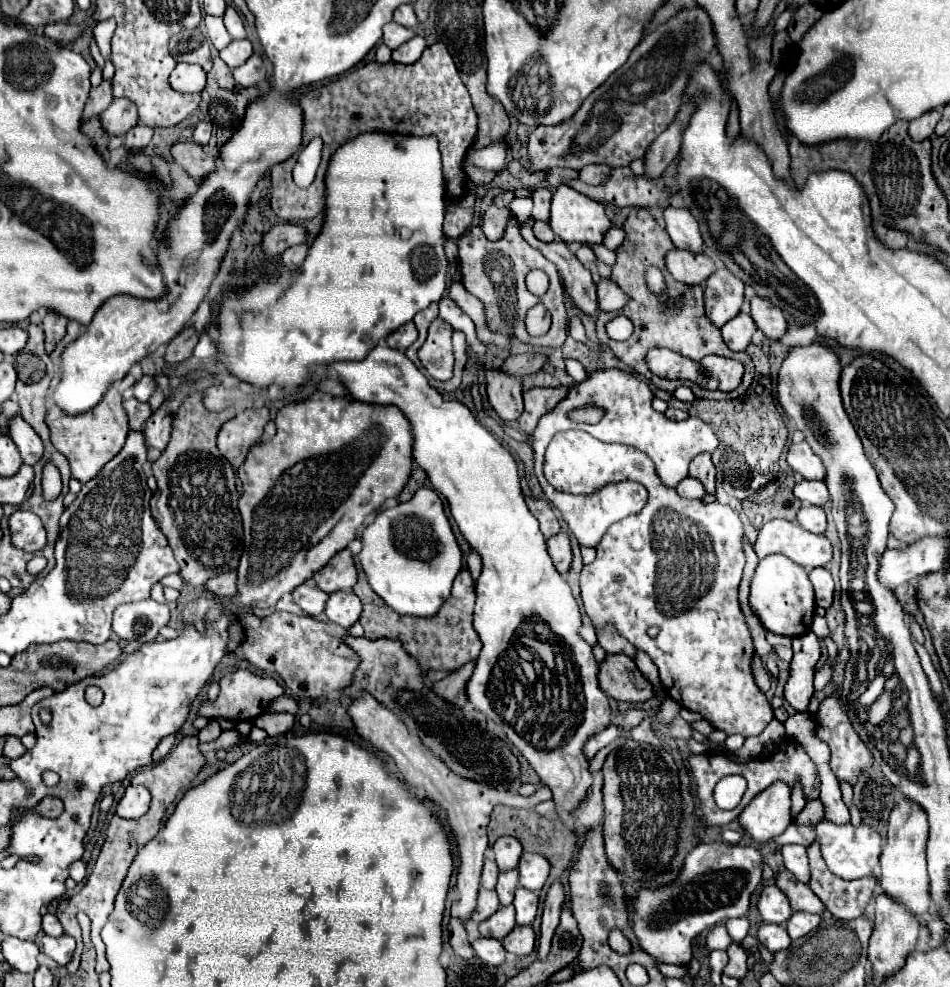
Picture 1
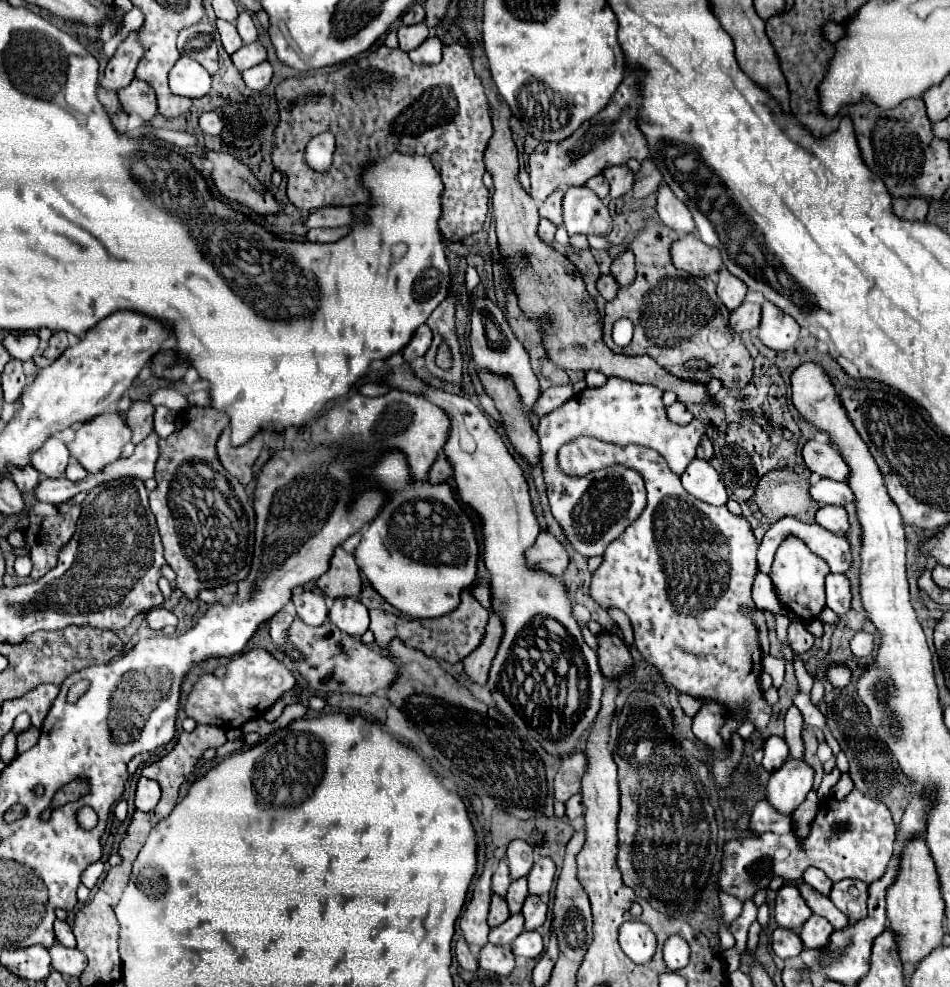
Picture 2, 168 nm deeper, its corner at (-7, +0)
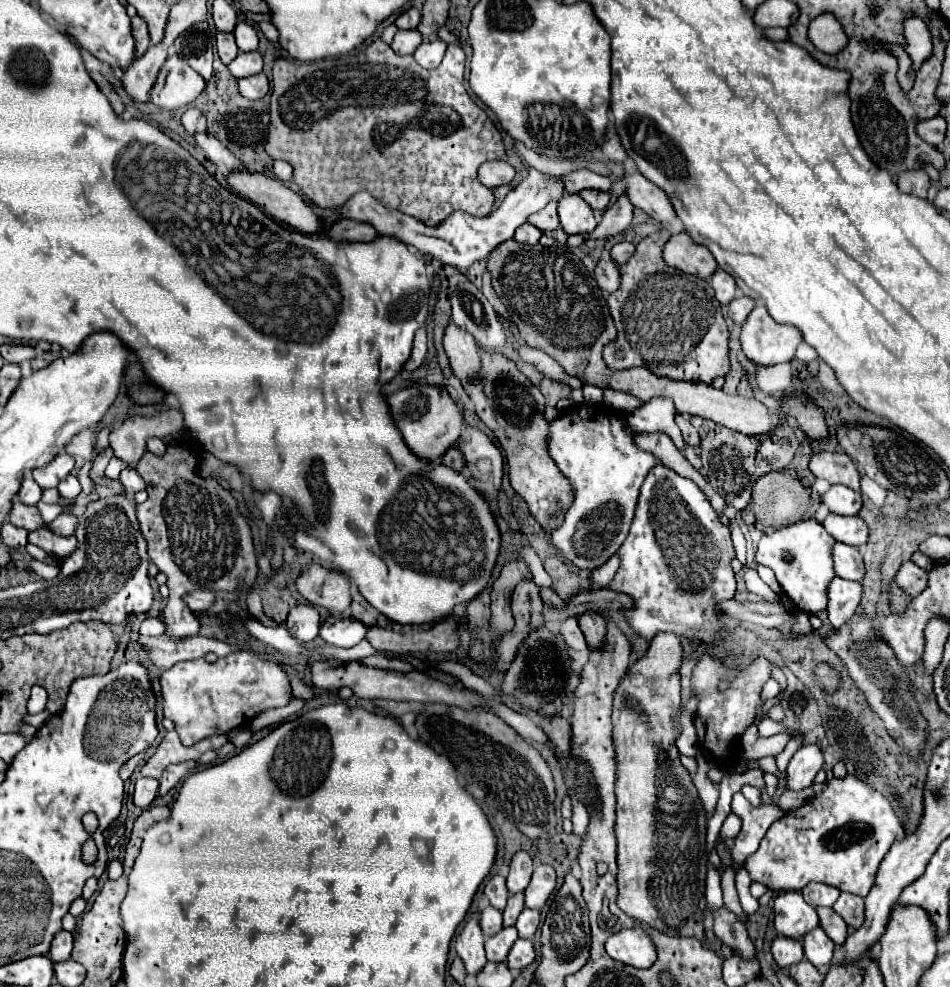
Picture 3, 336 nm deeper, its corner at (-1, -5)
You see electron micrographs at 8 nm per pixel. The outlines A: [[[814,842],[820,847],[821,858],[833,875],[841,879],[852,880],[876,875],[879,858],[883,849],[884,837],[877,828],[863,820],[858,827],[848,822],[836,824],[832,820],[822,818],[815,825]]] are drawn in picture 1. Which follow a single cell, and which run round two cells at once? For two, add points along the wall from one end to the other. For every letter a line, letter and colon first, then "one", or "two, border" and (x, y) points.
A: one

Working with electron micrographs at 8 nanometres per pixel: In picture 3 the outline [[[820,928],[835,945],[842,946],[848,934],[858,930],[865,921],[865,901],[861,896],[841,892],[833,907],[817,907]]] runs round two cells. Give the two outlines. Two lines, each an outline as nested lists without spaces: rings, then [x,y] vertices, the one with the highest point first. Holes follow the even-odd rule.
[[[841,892],[839,899],[837,899],[832,908],[845,920],[851,932],[858,930],[864,924],[865,901],[861,896]]]
[[[817,907],[816,910],[820,918],[820,928],[827,933],[835,945],[842,946],[851,932],[845,920],[832,907]]]

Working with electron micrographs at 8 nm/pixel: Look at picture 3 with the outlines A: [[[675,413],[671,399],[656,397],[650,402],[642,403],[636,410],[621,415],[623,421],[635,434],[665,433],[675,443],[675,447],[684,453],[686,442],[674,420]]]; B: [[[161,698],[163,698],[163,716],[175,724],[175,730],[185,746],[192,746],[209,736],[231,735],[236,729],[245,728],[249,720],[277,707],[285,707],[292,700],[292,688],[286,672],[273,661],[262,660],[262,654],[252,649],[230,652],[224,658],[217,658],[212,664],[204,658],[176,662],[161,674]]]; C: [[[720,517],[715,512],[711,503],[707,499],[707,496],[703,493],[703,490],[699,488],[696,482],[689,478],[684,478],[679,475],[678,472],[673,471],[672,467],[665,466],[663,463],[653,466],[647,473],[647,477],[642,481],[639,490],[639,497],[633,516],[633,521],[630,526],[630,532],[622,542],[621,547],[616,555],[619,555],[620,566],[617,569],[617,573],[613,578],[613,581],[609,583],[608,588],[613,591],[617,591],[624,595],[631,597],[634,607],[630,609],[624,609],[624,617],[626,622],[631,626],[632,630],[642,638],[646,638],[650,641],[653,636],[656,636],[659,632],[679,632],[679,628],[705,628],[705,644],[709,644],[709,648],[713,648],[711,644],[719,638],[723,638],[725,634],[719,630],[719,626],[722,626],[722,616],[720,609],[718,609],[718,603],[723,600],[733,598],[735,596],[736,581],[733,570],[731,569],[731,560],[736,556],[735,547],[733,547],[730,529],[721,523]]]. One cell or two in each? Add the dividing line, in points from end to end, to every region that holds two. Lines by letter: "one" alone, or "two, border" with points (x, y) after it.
A: one
B: one
C: one

